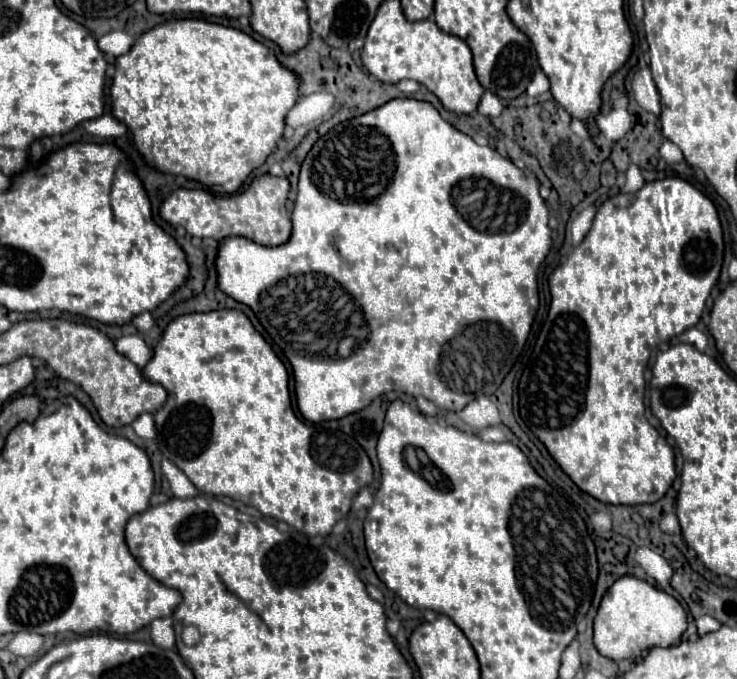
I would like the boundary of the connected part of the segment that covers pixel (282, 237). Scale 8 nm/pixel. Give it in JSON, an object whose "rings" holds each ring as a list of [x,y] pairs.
{"rings":[[[263,176],[233,196],[215,196],[201,188],[197,190],[175,190],[161,206],[161,218],[173,226],[185,226],[191,236],[213,238],[217,242],[229,236],[243,236],[263,246],[281,246],[291,236],[291,218],[285,210],[289,196],[289,180],[277,176]]]}

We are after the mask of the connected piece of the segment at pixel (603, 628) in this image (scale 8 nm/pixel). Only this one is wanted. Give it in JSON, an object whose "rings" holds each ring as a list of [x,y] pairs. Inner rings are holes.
{"rings":[[[623,576],[603,596],[593,622],[595,648],[601,656],[619,660],[639,660],[649,648],[673,646],[687,630],[687,614],[683,606],[667,592],[651,586],[645,580]]]}

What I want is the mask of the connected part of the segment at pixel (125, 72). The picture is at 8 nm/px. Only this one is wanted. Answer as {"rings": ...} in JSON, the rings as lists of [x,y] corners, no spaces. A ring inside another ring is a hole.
{"rings":[[[189,18],[189,20],[171,20],[165,22],[161,26],[155,26],[153,30],[149,30],[147,34],[139,36],[135,46],[131,48],[131,52],[123,54],[117,58],[115,62],[115,76],[113,76],[113,86],[111,86],[111,100],[113,100],[113,116],[119,118],[129,132],[135,138],[135,146],[137,150],[143,154],[143,158],[157,170],[167,172],[167,174],[181,174],[193,180],[203,182],[205,186],[209,186],[211,190],[223,194],[233,194],[237,192],[245,180],[249,178],[251,170],[263,166],[263,162],[267,160],[269,154],[273,154],[277,150],[277,142],[283,138],[283,130],[285,130],[285,116],[289,114],[289,110],[295,106],[299,98],[299,76],[285,68],[275,52],[267,50],[265,44],[257,42],[255,38],[251,38],[249,34],[229,28],[229,26],[221,26],[221,24],[211,24],[205,20],[197,20],[197,18]]]}

